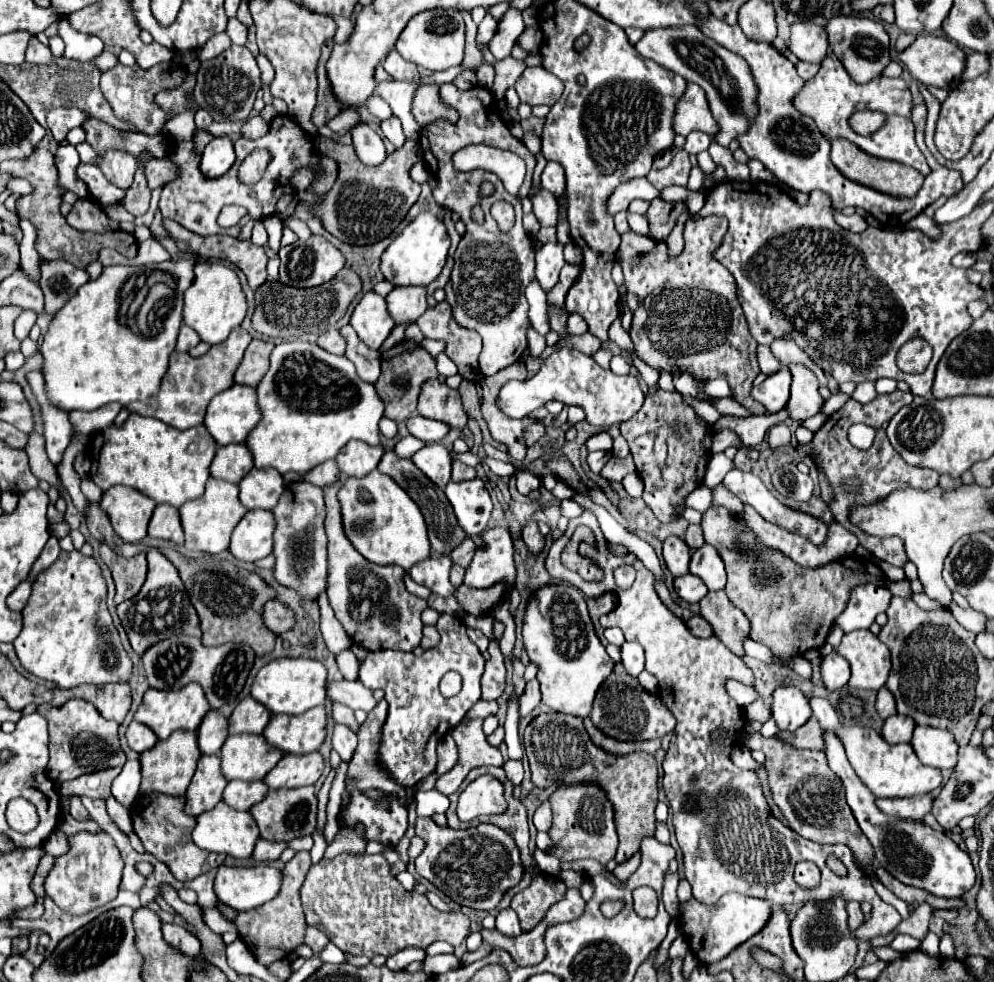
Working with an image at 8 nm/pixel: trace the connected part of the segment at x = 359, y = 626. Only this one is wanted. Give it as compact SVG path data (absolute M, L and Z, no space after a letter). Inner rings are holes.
M341 481L325 487L325 533L327 533L327 561L329 561L329 585L327 595L331 607L349 633L349 637L363 645L369 651L395 649L395 651L413 651L421 641L421 611L427 607L427 601L411 595L403 585L403 569L397 565L381 567L365 561L361 553L353 549L341 527L341 513L337 491Z

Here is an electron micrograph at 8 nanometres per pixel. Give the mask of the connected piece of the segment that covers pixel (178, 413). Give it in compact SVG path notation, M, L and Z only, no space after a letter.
M237 327L233 329L233 333L229 335L227 341L217 343L211 347L209 353L201 355L201 357L191 357L189 353L171 353L171 365L161 381L161 389L157 393L157 397L153 401L137 401L133 405L127 405L129 411L145 415L145 417L155 417L161 419L163 423L175 427L175 429L189 429L195 425L201 425L207 413L207 405L209 401L221 393L223 389L229 389L235 381L233 381L233 373L239 367L243 353L247 349L247 345L251 343L251 335L243 329Z

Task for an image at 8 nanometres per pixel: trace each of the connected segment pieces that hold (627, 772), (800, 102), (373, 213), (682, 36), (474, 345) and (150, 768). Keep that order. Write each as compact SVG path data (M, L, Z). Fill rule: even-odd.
M543 713L535 717L525 729L525 751L537 787L547 787L549 781L563 785L597 781L615 807L615 823L619 831L619 847L615 861L623 863L639 851L643 837L655 833L655 805L657 805L657 763L653 755L633 753L627 757L611 757L595 747L583 727L583 719L565 713Z
M829 53L823 59L823 63L821 63L819 73L813 79L805 81L801 93L797 93L797 97L793 99L793 105L797 105L797 109L801 113L813 117L813 121L819 127L819 131L829 141L833 141L833 139L847 139L853 145L857 145L863 153L867 153L871 157L897 161L897 163L915 167L921 175L929 175L927 161L925 161L923 153L919 151L919 147L915 145L915 133L913 133L913 123L911 123L911 91L909 91L907 83L901 77L897 77L897 79L875 77L873 81L869 81L865 85L859 85L859 83L855 83L849 77L849 73L841 65L841 61L833 53ZM859 109L885 111L887 113L885 127L881 127L877 133L873 133L869 137L857 135L849 127L849 117L855 111L859 111Z
M321 137L317 143L317 153L323 153L337 161L339 165L339 179L335 181L333 189L327 191L323 197L315 195L311 189L297 195L299 203L317 203L311 213L321 219L323 227L335 235L339 241L349 245L373 245L387 235L391 235L397 225L405 219L407 211L419 197L419 183L409 177L409 169L413 163L421 161L421 145L415 139L407 139L401 149L387 153L387 159L377 165L369 167L359 161L355 149L351 145L344 145Z
M685 25L671 29L649 29L637 41L635 49L643 57L653 59L661 67L685 77L687 81L695 81L705 89L711 113L721 125L719 137L715 137L719 145L727 147L737 135L745 133L745 129L749 127L749 119L757 115L757 87L753 83L749 65L739 55L725 51L713 39L705 37L697 27Z
M447 301L437 303L437 307L429 307L417 321L415 321L427 339L441 339L447 343L445 353L455 361L459 367L459 375L463 379L481 379L479 373L479 353L481 353L481 337L457 325L451 315L451 305Z
M175 731L167 741L157 741L153 749L141 753L141 767L143 767L141 793L159 791L159 793L177 795L177 797L185 795L199 757L201 757L201 751L197 745L197 731Z

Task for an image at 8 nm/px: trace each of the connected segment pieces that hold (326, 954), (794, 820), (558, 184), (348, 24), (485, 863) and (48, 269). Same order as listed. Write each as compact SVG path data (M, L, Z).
M329 943L329 947L323 949L323 953L321 953L321 961L323 961L323 963L347 963L343 951L337 949L333 943Z
M751 733L747 741L749 749L761 749L767 757L765 769L769 775L769 787L773 793L773 801L781 809L787 819L787 825L805 839L815 843L843 843L847 845L857 859L865 865L867 873L873 875L873 847L869 839L861 833L847 801L841 779L829 769L827 757L821 751L803 751L793 749L793 745L785 745L779 737L765 739L761 733Z
M547 161L547 167L541 173L541 185L547 191L551 191L553 195L559 197L565 191L565 173L563 173L563 167L559 163Z
M329 15L329 17L333 17L333 21L335 21L335 25L337 25L337 31L335 31L335 43L343 43L343 41L347 41L347 37L351 35L351 31L353 31L353 21L351 19L347 19L347 17L341 17L341 15Z
M417 819L415 833L427 841L423 853L415 859L417 873L463 907L495 911L503 893L517 887L523 879L525 869L519 849L513 837L497 825L483 823L471 829L455 831L449 827L439 827L431 819Z
M65 259L43 261L41 263L41 289L45 295L45 313L53 317L73 293L81 285L89 281L89 273L85 269L77 269Z

